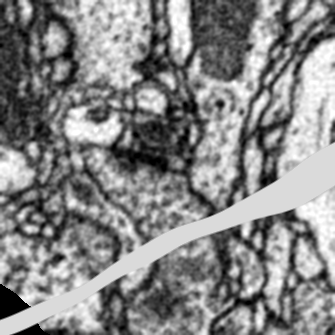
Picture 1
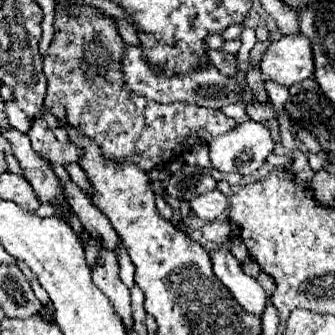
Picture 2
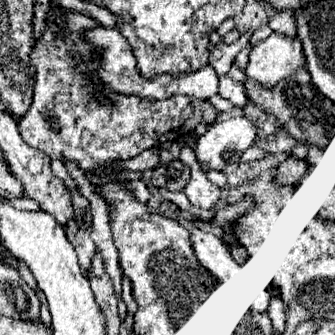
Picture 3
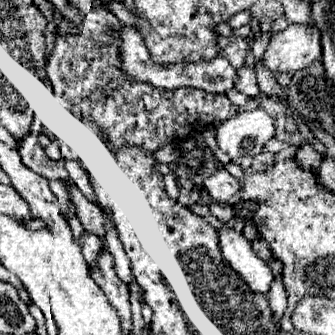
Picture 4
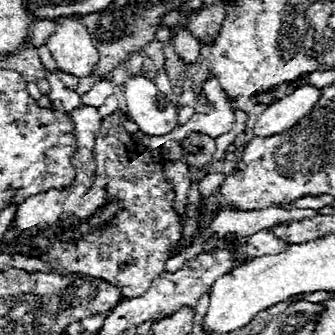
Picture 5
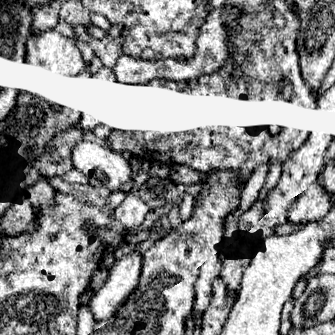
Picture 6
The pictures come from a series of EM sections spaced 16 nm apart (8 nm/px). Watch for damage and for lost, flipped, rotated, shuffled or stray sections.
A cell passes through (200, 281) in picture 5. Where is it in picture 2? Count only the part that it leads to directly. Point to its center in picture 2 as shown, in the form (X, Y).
(45, 182)

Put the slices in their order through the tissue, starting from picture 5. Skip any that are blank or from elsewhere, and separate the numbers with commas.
5, 3, 6, 4, 1, 2

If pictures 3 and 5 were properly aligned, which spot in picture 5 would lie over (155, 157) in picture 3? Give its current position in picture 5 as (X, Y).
(176, 164)

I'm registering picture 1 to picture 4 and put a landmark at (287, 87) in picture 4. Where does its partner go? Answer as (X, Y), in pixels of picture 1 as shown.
(34, 141)

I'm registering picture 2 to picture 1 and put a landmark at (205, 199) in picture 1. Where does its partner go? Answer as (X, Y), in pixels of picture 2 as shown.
(113, 164)

